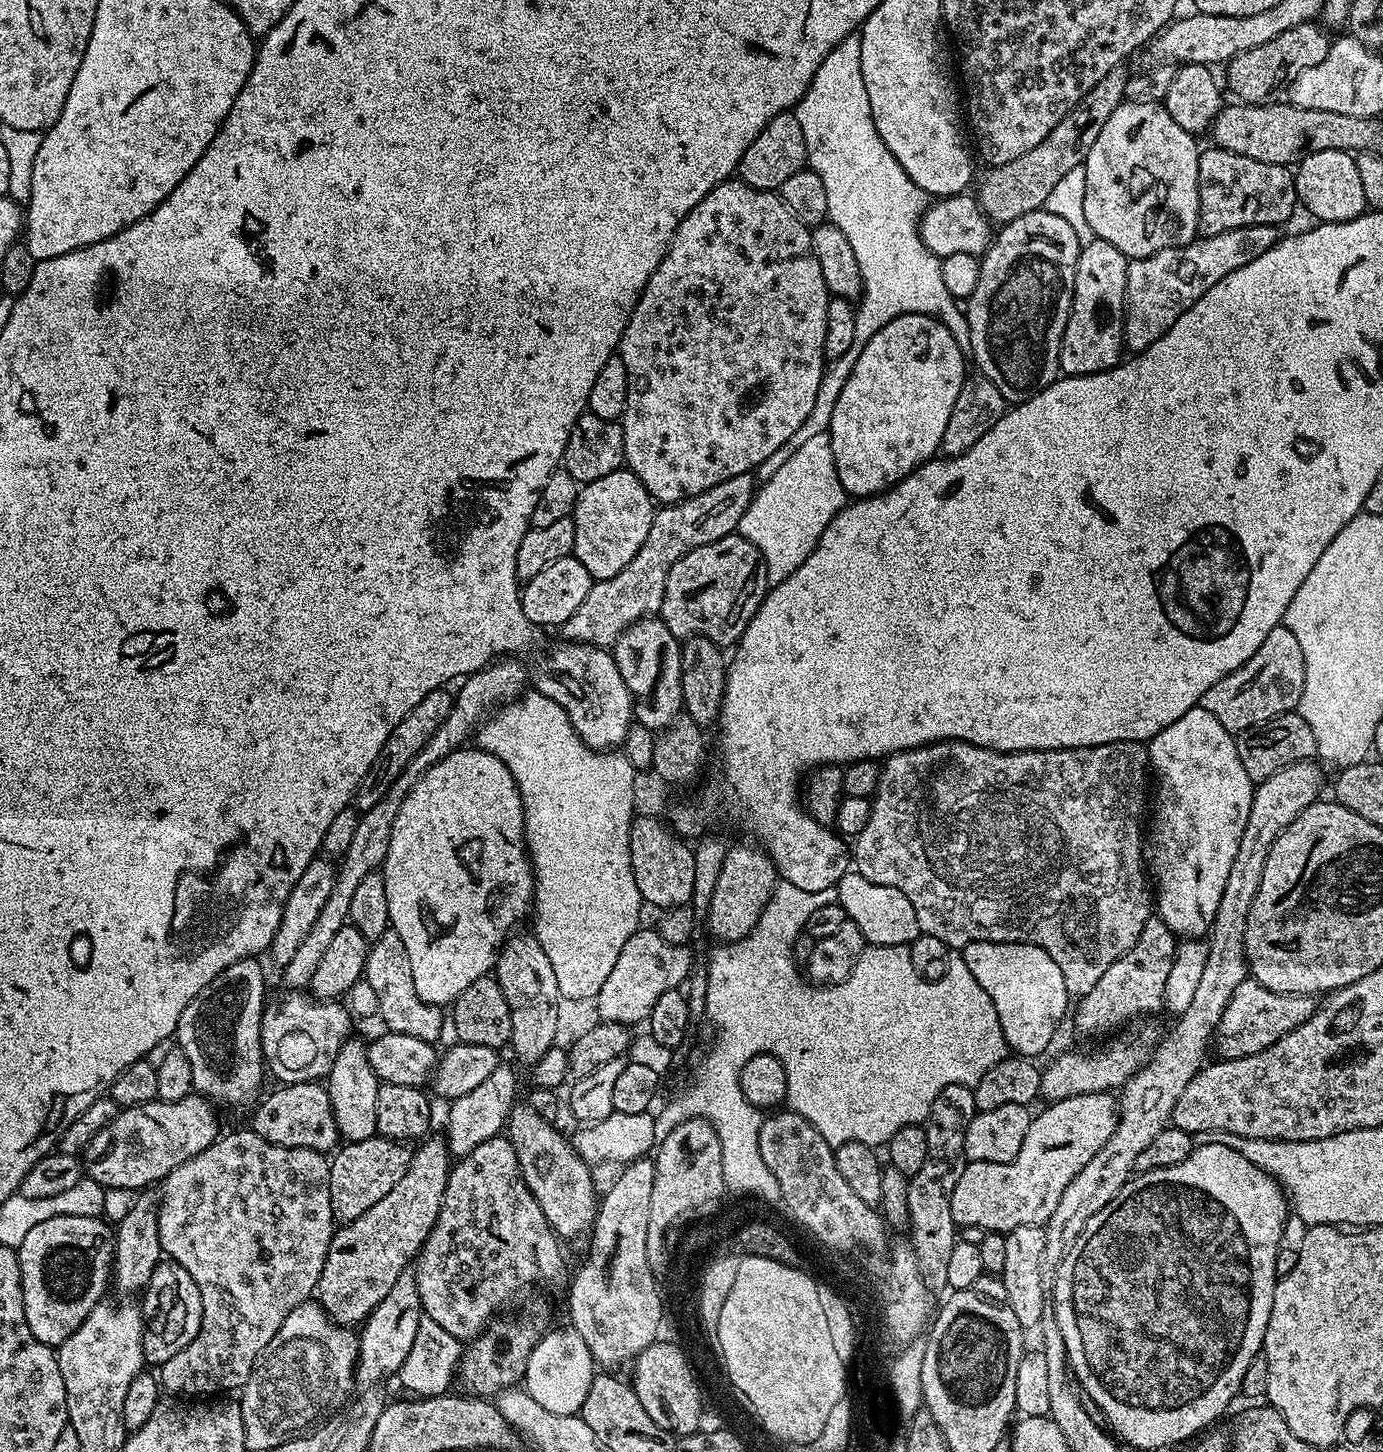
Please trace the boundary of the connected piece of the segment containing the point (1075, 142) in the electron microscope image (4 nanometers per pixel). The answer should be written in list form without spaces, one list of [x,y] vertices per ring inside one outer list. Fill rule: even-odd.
[[[1123,67],[1115,68],[1110,70],[1110,74],[1106,74],[1106,78],[1102,78],[1102,82],[1094,82],[1094,86],[1090,86],[1090,90],[1086,90],[1084,97],[1076,103],[1074,110],[1070,110],[1070,114],[1066,114],[1066,118],[1062,118],[1062,122],[1058,122],[1058,126],[1054,126],[1054,130],[1050,130],[1050,134],[1046,134],[1046,138],[1042,138],[1038,146],[1034,146],[1034,150],[1014,158],[1014,162],[987,169],[988,173],[980,184],[978,199],[980,208],[989,221],[1003,226],[1014,218],[1022,218],[1022,214],[1041,211],[1050,190],[1070,170],[1083,165],[1086,154],[1090,154],[1090,146],[1094,146],[1102,126],[1106,126],[1106,121],[1110,119],[1110,114],[1114,114],[1114,110],[1125,103],[1124,91],[1129,73],[1124,71]]]

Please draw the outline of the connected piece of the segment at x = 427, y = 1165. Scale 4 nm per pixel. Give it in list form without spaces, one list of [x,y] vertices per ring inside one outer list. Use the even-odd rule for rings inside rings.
[[[432,1134],[421,1139],[415,1145],[406,1174],[402,1174],[402,1179],[394,1185],[394,1190],[390,1190],[390,1194],[386,1194],[382,1202],[374,1202],[374,1206],[370,1206],[370,1210],[366,1210],[362,1218],[354,1218],[349,1224],[340,1224],[333,1231],[328,1257],[322,1266],[314,1296],[320,1307],[337,1325],[356,1326],[367,1320],[378,1302],[382,1302],[382,1298],[386,1298],[386,1294],[394,1290],[394,1282],[398,1282],[403,1272],[409,1271],[410,1265],[419,1257],[430,1230],[434,1230],[438,1222],[442,1198],[446,1194],[448,1174],[453,1163],[447,1139],[443,1135]]]

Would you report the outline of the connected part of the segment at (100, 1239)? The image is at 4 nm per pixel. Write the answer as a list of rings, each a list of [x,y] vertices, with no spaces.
[[[59,1216],[49,1218],[39,1226],[34,1226],[30,1234],[18,1249],[20,1258],[20,1285],[22,1286],[22,1302],[26,1310],[26,1322],[30,1326],[30,1334],[38,1338],[38,1342],[49,1346],[58,1346],[86,1322],[90,1310],[105,1299],[104,1291],[110,1288],[112,1270],[112,1245],[114,1232],[104,1225],[99,1216],[94,1218],[74,1218]]]

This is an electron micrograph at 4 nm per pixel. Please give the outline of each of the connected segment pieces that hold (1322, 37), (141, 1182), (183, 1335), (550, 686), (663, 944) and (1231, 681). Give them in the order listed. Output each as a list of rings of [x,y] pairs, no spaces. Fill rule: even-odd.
[[[1311,22],[1286,30],[1270,42],[1262,46],[1246,50],[1233,57],[1226,64],[1228,69],[1228,88],[1233,92],[1237,101],[1246,104],[1269,103],[1280,91],[1287,89],[1310,66],[1318,66],[1322,58],[1326,58],[1330,36],[1323,32],[1325,29],[1319,23]]]
[[[199,1094],[173,1101],[157,1098],[123,1109],[82,1153],[87,1179],[98,1182],[106,1190],[144,1190],[159,1185],[170,1170],[182,1166],[194,1154],[202,1154],[221,1135],[222,1127],[216,1121],[215,1111],[212,1101]]]
[[[165,1259],[150,1274],[150,1282],[145,1286],[142,1299],[142,1315],[144,1318],[144,1359],[149,1365],[165,1364],[186,1346],[200,1329],[202,1318],[202,1298],[198,1294],[198,1286],[194,1286],[194,1278],[186,1274],[181,1264]]]
[[[560,642],[552,656],[538,661],[536,668],[544,672],[544,681],[538,684],[538,691],[566,710],[587,748],[616,750],[623,745],[634,723],[634,697],[626,682],[622,682],[622,674],[618,674],[618,666],[609,649],[583,642]]]
[[[637,930],[622,946],[622,954],[618,954],[618,962],[614,962],[614,970],[610,970],[602,990],[598,990],[594,1007],[601,1021],[605,1024],[643,1025],[648,1015],[654,1010],[654,1002],[658,1002],[662,990],[680,988],[692,971],[694,957],[688,944],[671,944],[658,934],[645,934]],[[644,948],[652,948],[648,956],[656,960],[656,964],[648,964],[644,968]],[[644,972],[648,975],[648,984],[644,984]]]
[[[1283,626],[1270,630],[1266,634],[1266,642],[1254,650],[1254,654],[1234,674],[1226,674],[1206,694],[1202,694],[1199,707],[1210,710],[1222,726],[1233,734],[1258,726],[1267,720],[1293,711],[1299,705],[1304,689],[1304,659],[1302,646],[1298,646],[1298,638],[1290,634]]]

